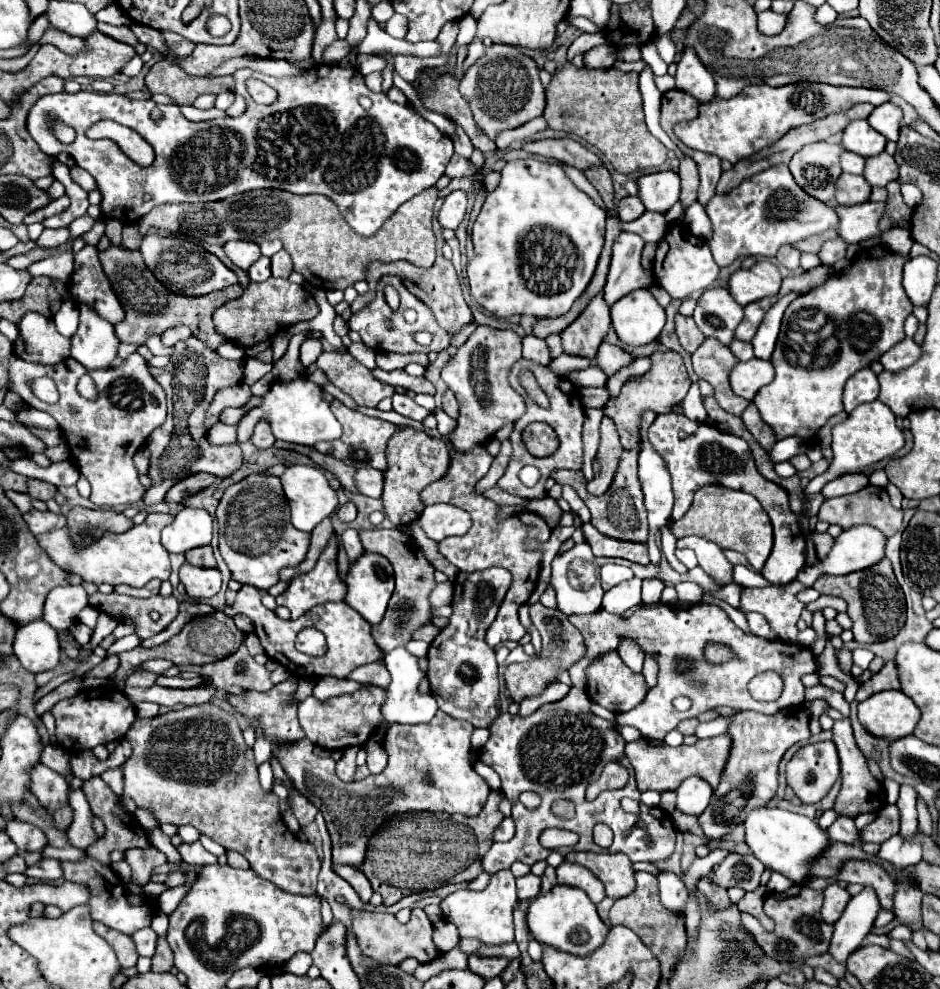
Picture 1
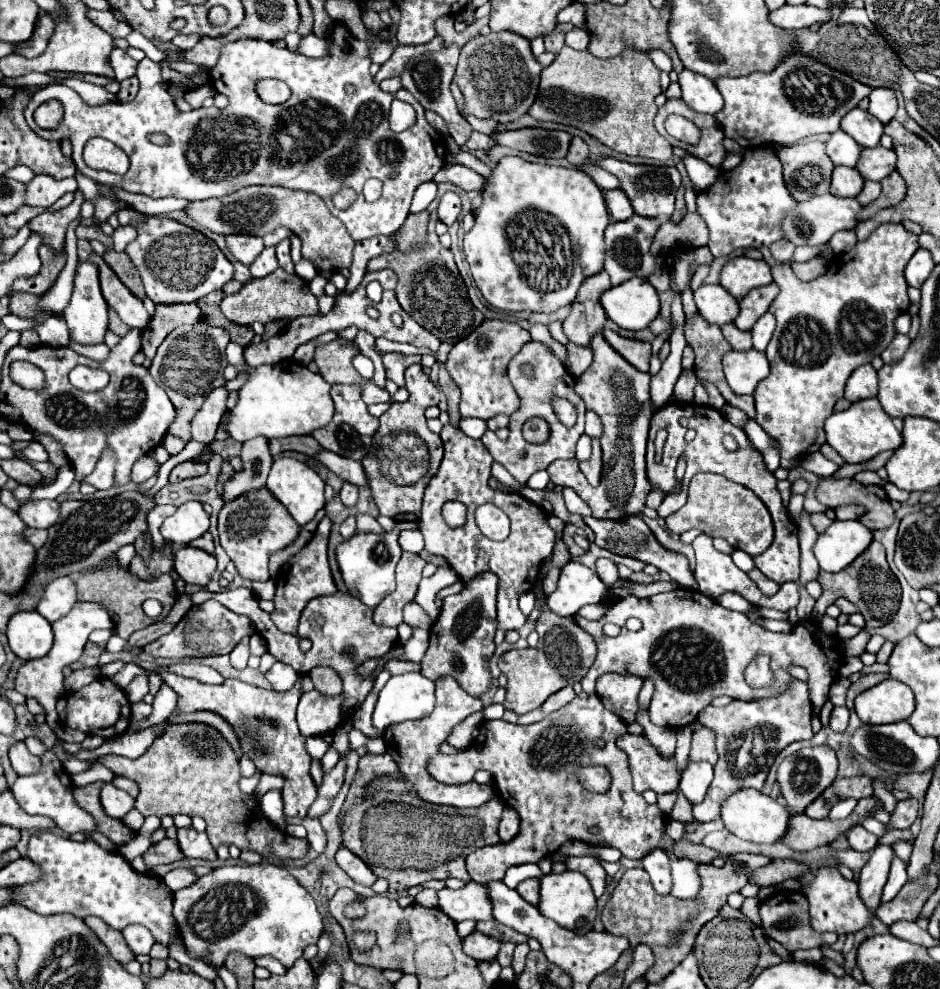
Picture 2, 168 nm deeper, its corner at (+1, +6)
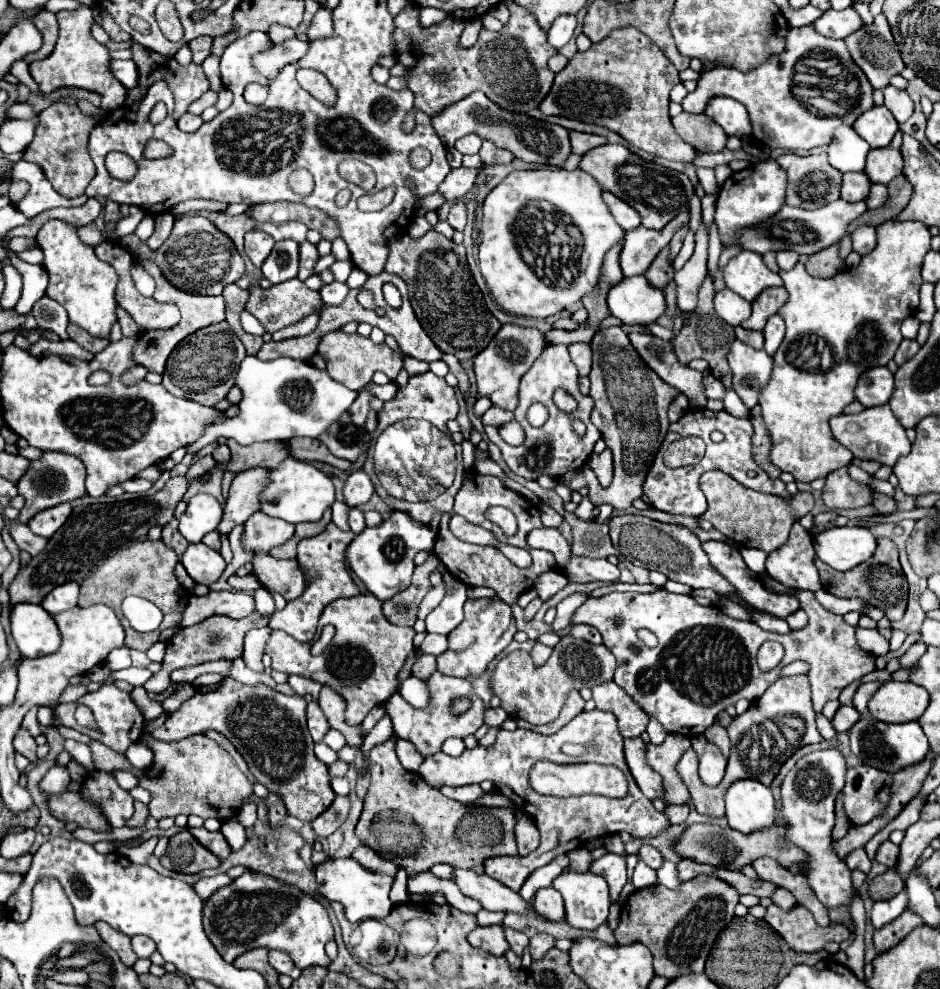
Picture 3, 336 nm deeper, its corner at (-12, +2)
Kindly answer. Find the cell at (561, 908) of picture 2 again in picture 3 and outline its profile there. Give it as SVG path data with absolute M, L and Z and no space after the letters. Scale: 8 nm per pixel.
M563 872L553 880L553 888L561 892L563 900L565 900L565 920L573 926L573 928L581 928L581 930L595 930L599 928L609 914L609 888L607 882L591 872L585 874L577 874L577 872Z

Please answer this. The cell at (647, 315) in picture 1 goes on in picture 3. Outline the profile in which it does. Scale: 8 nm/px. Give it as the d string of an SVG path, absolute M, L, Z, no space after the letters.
M645 276L623 278L607 296L609 310L627 326L647 326L665 314L665 296Z

